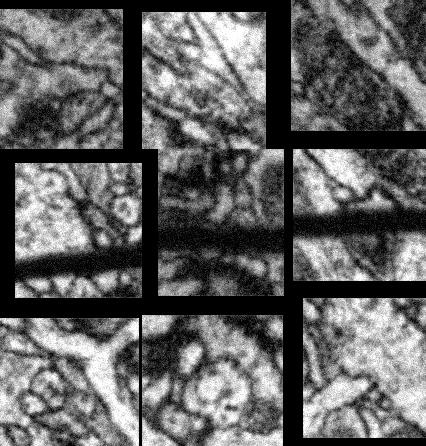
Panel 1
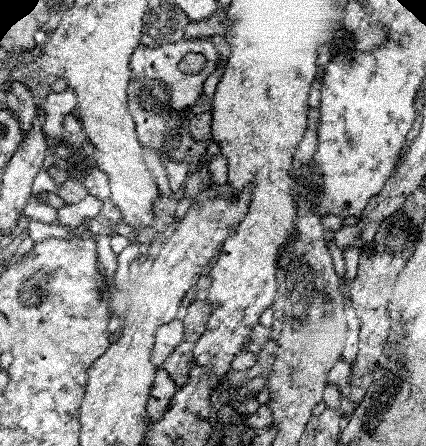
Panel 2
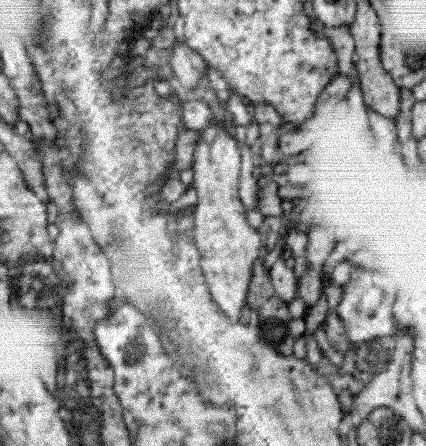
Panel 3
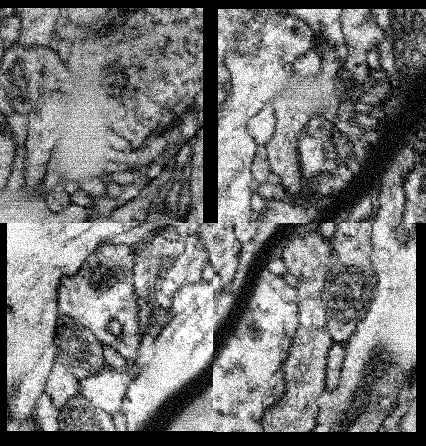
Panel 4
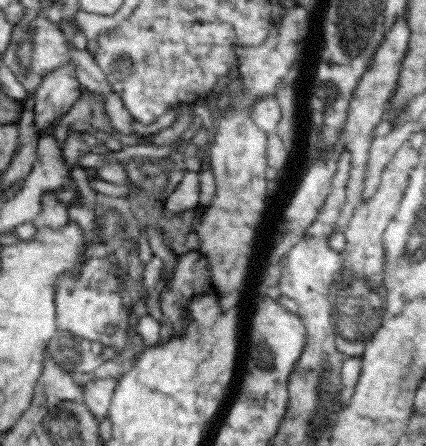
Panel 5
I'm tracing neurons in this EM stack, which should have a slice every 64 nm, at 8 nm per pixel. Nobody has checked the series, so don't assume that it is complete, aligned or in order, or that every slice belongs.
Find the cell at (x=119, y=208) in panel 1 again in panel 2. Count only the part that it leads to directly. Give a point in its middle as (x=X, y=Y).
(x=170, y=335)

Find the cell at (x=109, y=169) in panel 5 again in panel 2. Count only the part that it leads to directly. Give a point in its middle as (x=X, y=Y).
(x=72, y=190)

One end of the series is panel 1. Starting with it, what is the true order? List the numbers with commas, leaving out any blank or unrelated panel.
1, 3, 5, 4, 2

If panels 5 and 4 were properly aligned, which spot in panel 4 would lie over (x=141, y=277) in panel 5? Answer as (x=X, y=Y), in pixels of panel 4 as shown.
(x=141, y=266)

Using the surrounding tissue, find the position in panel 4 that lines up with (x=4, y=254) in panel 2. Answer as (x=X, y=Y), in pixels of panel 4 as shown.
(x=68, y=88)

